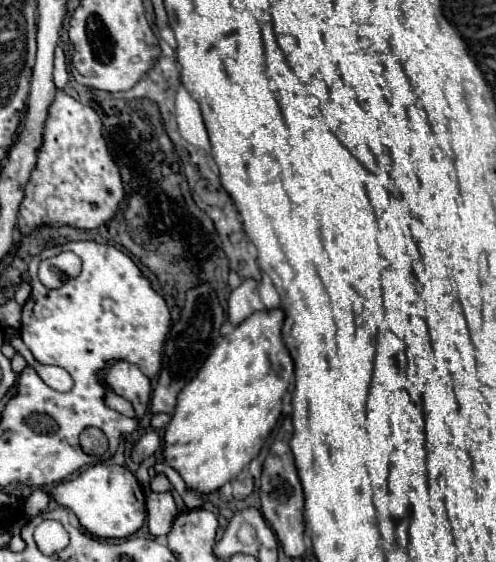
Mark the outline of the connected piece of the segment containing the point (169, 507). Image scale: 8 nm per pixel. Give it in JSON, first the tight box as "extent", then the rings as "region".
{"extent":[145,492,177,538],"region":[[[151,492],[145,500],[145,508],[147,508],[149,532],[155,538],[167,536],[175,516],[177,516],[177,508],[175,508],[175,502],[173,502],[171,494],[169,492],[163,492],[163,494]]]}

